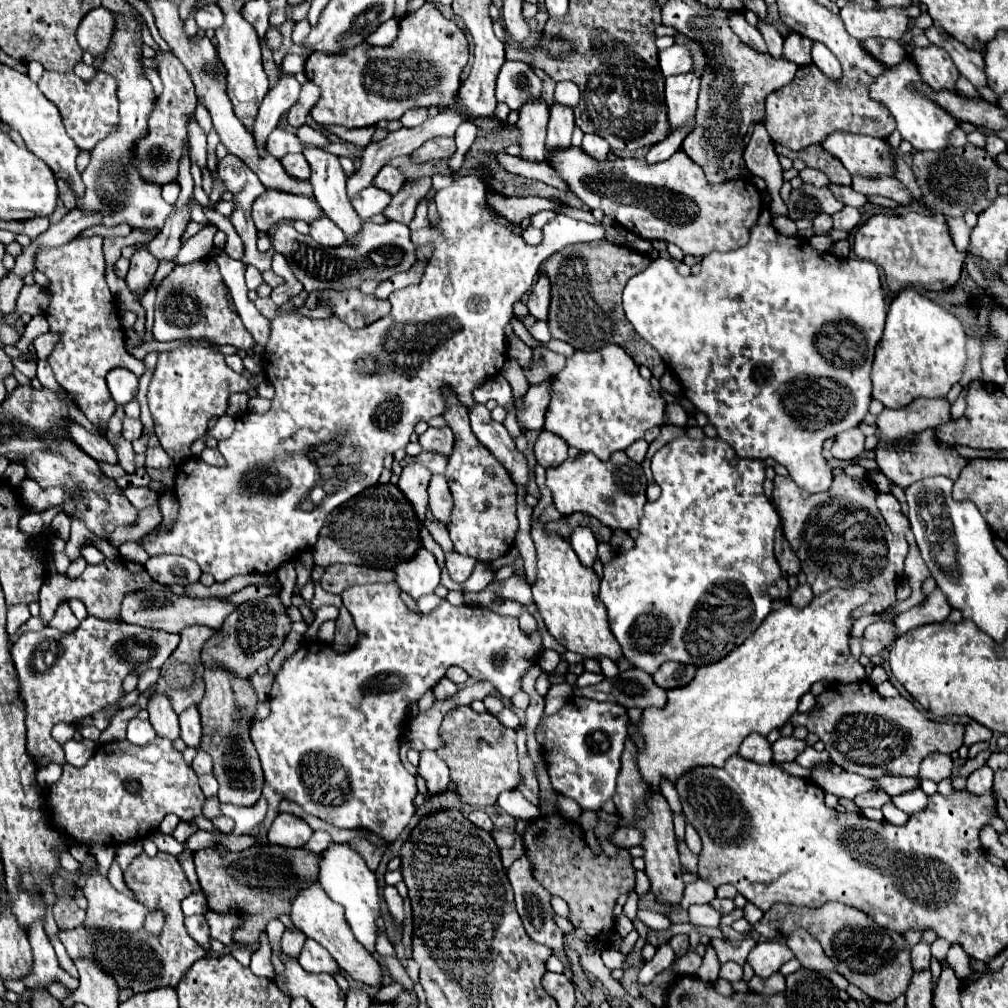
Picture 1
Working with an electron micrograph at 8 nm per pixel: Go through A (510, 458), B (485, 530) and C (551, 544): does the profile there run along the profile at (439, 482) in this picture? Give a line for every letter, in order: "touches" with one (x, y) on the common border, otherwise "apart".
A: apart
B: touches (451, 498)
C: apart

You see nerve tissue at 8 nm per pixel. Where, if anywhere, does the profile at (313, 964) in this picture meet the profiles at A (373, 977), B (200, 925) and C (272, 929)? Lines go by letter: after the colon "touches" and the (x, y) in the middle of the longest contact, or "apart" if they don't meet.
A: touches (326, 951)
B: apart
C: apart

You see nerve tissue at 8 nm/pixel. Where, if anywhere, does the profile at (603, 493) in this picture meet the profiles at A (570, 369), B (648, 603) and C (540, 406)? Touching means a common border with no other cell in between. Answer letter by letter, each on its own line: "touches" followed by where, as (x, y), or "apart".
A: touches (598, 457)
B: touches (641, 515)
C: apart

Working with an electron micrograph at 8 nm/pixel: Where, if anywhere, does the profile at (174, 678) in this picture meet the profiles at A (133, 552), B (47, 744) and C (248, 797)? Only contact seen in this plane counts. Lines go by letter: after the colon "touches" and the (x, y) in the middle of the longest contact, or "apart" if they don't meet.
A: apart
B: touches (172, 652)
C: touches (205, 687)

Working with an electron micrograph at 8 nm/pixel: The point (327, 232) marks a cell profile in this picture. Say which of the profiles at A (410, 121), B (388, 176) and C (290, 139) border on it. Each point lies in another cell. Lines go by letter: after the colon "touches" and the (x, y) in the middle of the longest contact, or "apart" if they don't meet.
A: apart
B: apart
C: apart

